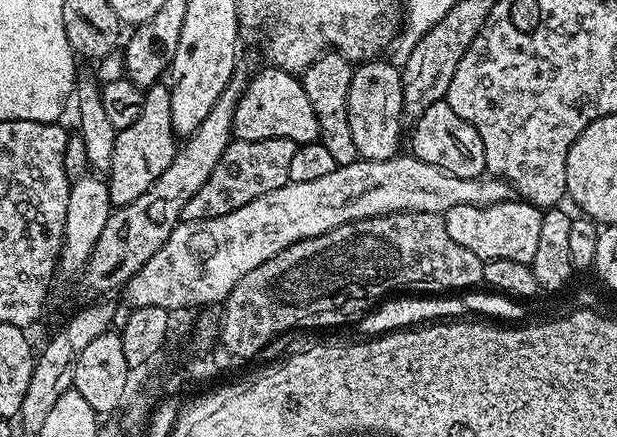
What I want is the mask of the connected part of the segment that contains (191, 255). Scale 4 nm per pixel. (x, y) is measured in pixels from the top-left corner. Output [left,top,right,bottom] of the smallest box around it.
[124,155,512,311]

